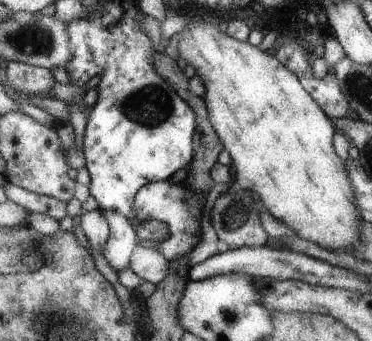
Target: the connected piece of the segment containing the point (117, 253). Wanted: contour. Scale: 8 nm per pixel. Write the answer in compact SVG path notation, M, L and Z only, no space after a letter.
M98 206L98 210L103 211L104 218L108 219L112 234L102 255L117 273L121 273L130 266L132 253L140 245L141 238L136 234L129 219L118 214L116 210L104 210L102 206Z

